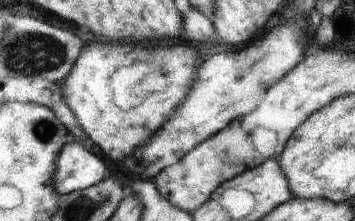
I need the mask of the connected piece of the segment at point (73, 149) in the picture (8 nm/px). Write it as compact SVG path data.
M72 138L62 148L56 160L54 188L58 195L66 195L102 182L108 175L103 161L82 143Z

